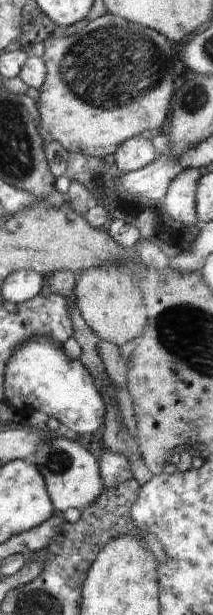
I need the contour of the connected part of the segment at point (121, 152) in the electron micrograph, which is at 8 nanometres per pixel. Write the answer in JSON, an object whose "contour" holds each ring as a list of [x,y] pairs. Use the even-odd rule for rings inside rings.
{"contour":[[[137,135],[125,140],[115,154],[115,165],[122,173],[135,172],[154,162],[159,154],[151,144],[151,139]]]}

